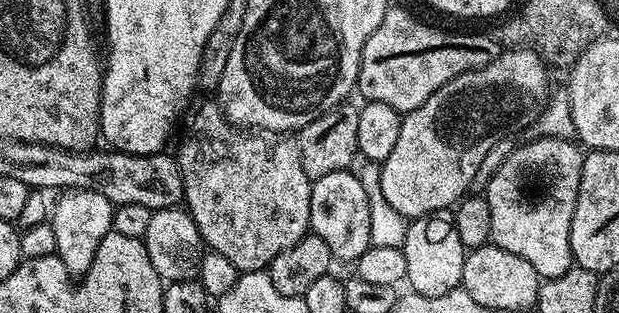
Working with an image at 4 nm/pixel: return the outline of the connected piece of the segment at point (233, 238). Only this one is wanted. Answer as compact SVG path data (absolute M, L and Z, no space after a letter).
M216 102L201 104L197 109L195 108L192 109L192 112L194 111L193 117L191 117L192 112L188 117L188 120L190 120L189 125L185 128L185 137L182 138L177 152L175 151L175 159L183 178L184 207L195 222L201 239L205 242L206 249L223 254L223 258L229 259L231 266L235 266L238 273L260 272L268 269L270 262L275 258L275 254L283 254L283 250L287 250L287 246L295 246L295 242L299 242L310 231L309 219L311 218L311 190L313 186L307 178L307 174L303 174L303 162L299 158L297 141L289 134L262 134L257 130L238 128L237 125L226 118L225 113L221 111L220 104Z

